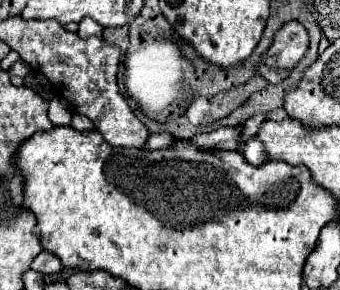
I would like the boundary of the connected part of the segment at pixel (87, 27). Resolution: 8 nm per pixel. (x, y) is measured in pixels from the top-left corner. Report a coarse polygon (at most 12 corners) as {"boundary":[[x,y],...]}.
{"boundary":[[92,18],[80,22],[78,34],[82,38],[102,36],[102,26]]}

